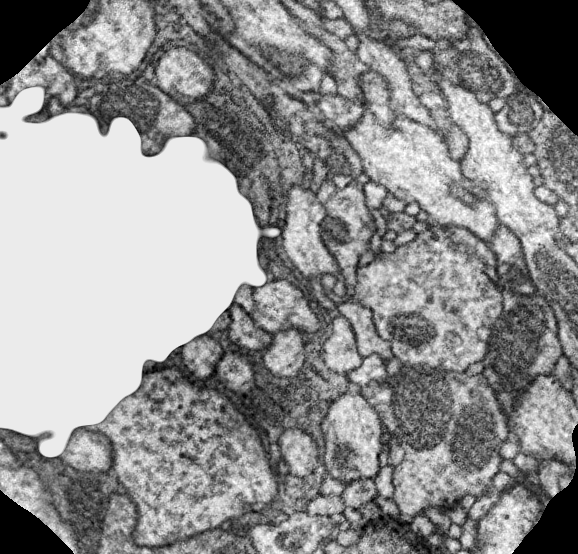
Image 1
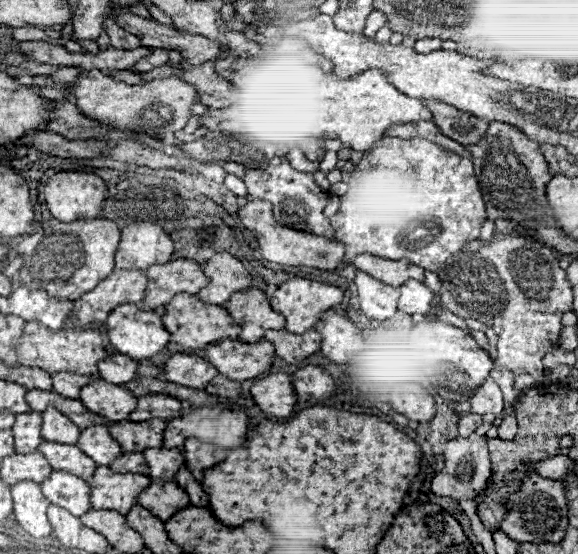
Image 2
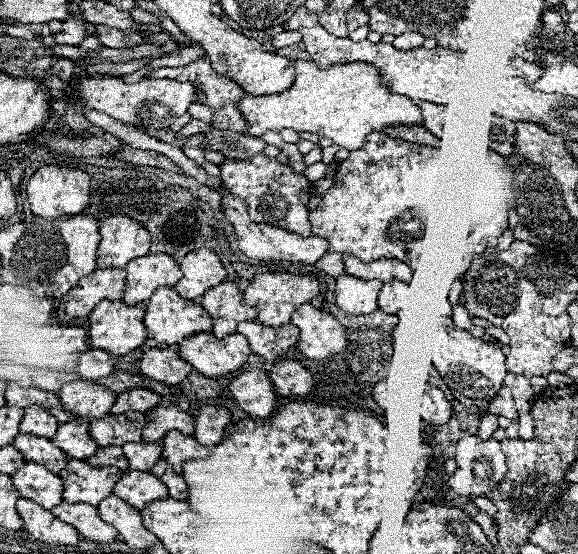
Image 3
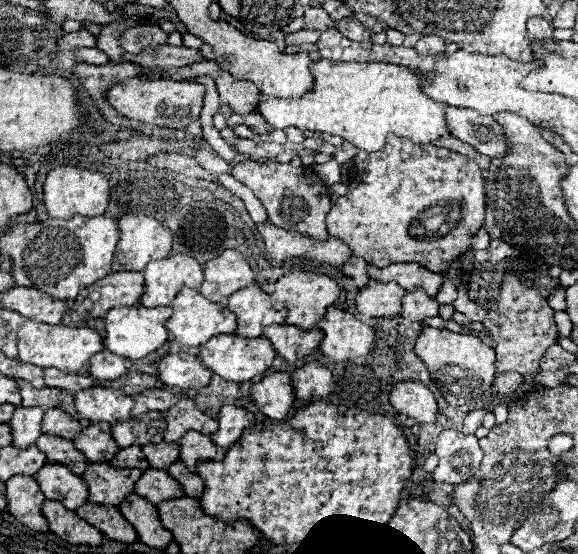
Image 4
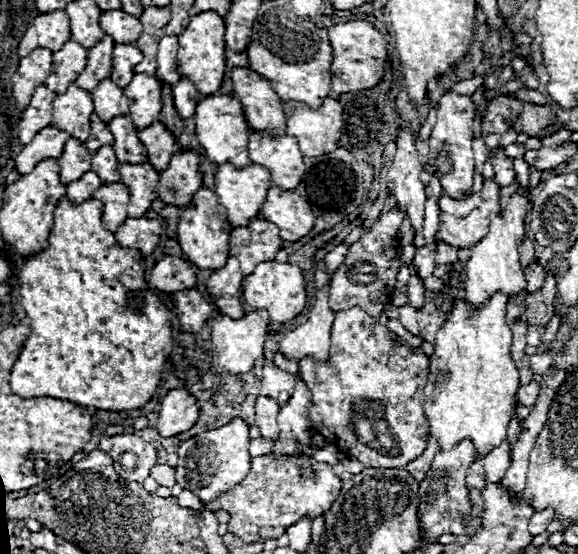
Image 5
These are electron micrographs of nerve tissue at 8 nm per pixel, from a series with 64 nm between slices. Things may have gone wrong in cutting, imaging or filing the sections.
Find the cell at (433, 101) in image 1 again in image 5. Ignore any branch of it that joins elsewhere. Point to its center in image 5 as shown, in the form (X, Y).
(534, 275)

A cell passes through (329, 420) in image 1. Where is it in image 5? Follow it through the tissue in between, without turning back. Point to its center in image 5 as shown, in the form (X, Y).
(214, 461)

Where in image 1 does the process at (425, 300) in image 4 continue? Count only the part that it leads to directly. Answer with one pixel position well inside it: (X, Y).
(374, 369)

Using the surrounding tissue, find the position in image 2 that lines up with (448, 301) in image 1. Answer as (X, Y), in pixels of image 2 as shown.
(423, 189)

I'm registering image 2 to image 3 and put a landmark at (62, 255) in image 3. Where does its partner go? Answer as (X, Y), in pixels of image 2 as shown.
(78, 258)

